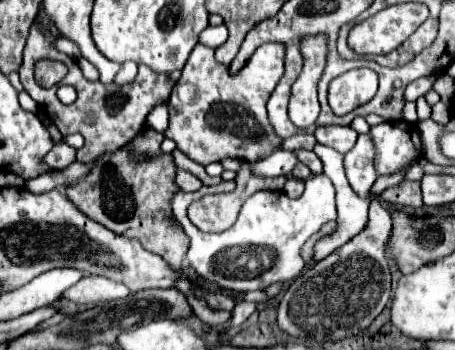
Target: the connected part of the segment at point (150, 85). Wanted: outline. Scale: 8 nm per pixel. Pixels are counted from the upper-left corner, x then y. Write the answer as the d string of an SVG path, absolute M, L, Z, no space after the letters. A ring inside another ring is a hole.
M34 24L24 48L24 60L18 68L20 74L20 82L24 86L24 90L38 102L40 108L46 110L46 114L52 118L52 122L56 124L56 128L62 134L76 134L80 132L84 136L84 146L78 150L76 158L82 162L96 162L100 156L114 152L122 146L126 146L136 134L138 130L144 126L148 112L154 108L154 104L158 104L158 100L164 94L164 88L172 88L174 84L168 84L168 74L156 74L150 68L140 66L140 76L136 76L136 80L132 84L126 86L118 86L118 84L102 84L100 80L90 82L82 76L82 70L78 68L77 62L74 62L70 56L64 56L60 52L56 52L54 48L50 48L52 42L48 38L44 38L44 32ZM38 60L58 60L62 64L66 64L68 74L64 76L62 84L70 84L76 88L78 98L74 104L64 106L58 96L56 96L56 86L52 88L42 88L36 84L34 74L32 74L32 64L36 64ZM92 114L96 120L92 124L84 124L84 118Z

